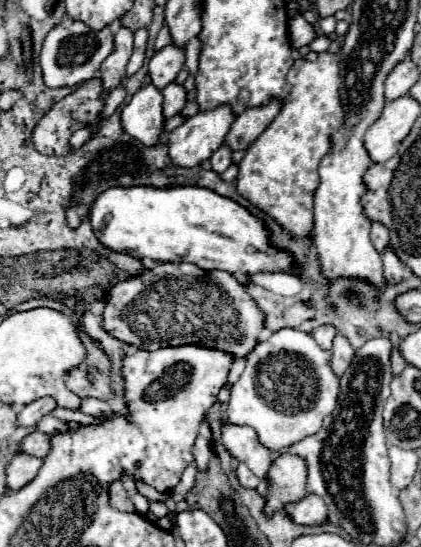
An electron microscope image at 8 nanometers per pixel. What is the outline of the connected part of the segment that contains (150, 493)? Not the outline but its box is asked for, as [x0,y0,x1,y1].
[137,482,165,502]

